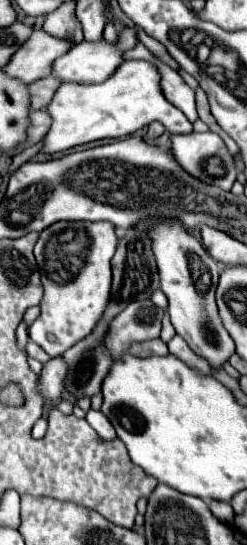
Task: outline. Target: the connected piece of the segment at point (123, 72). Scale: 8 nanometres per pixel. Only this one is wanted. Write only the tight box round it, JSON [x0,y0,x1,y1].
[41,61,193,153]

